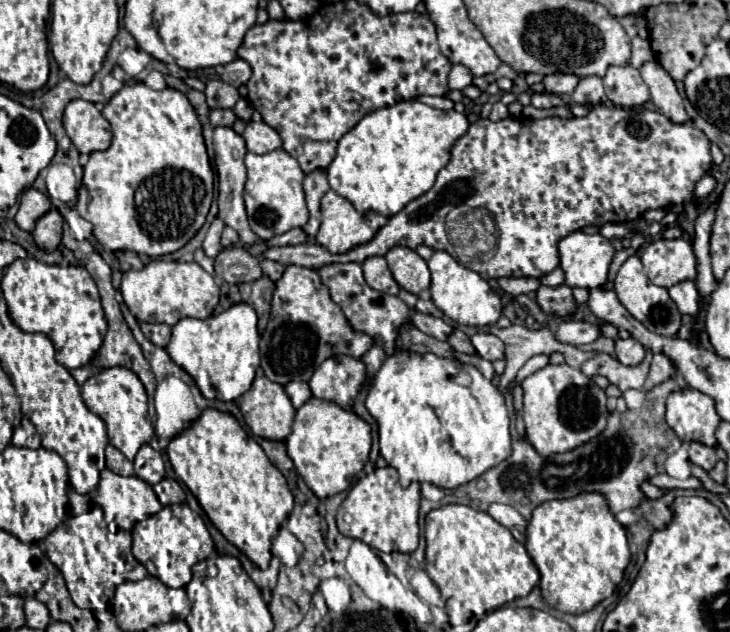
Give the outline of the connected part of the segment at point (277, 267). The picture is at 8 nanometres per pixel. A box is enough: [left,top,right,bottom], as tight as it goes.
[260,260,284,280]

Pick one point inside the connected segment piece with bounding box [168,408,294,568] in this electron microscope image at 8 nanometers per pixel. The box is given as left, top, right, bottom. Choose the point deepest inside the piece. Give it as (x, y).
(245, 496)

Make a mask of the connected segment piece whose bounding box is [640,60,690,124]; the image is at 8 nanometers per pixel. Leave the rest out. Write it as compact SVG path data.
M650 60L648 64L644 64L644 68L640 68L640 74L650 88L650 98L654 106L662 114L666 114L672 122L678 122L678 124L690 120L672 76L668 76L668 72L660 66L658 60Z

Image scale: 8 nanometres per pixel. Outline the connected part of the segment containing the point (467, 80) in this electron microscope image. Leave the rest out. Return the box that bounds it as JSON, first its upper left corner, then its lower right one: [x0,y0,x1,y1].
[448,64,472,90]

